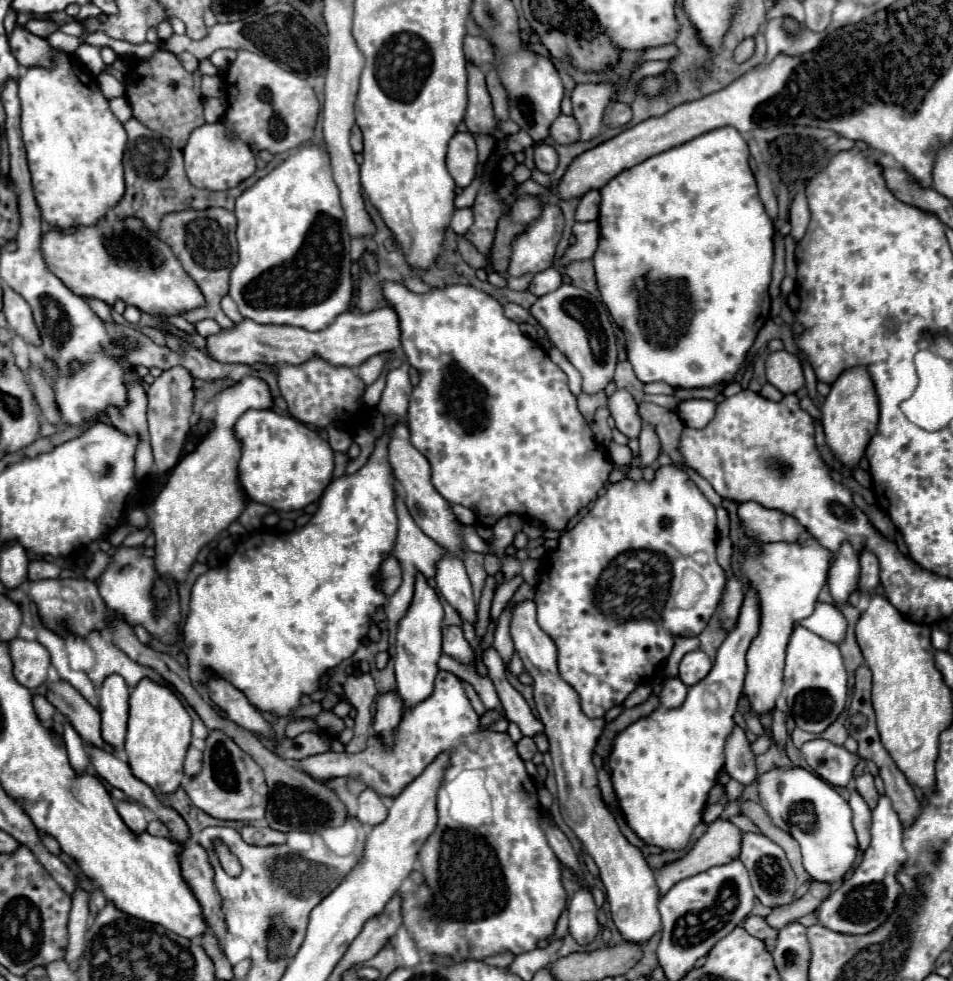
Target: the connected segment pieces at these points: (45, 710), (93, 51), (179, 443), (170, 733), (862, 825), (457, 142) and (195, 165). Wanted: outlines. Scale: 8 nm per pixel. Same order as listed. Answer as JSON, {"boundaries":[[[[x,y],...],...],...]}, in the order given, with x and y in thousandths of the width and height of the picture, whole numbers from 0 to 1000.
{"boundaries":[[[[35,709],[35,722],[37,722],[37,728],[43,736],[47,734],[54,734],[56,728],[58,728],[58,722],[49,716],[47,709]]],[[[85,45],[81,51],[79,51],[79,57],[85,65],[89,65],[100,77],[104,77],[106,73],[112,71],[112,65],[108,63],[106,55],[104,55],[104,49],[95,47],[95,45]]],[[[184,373],[179,377],[173,377],[167,385],[163,385],[154,404],[156,404],[154,426],[156,426],[156,442],[158,442],[163,475],[169,483],[175,483],[188,471],[198,440],[198,426],[200,426],[200,412],[203,412],[203,385],[194,375]]],[[[148,693],[135,712],[135,740],[131,754],[133,779],[142,793],[158,801],[163,809],[182,809],[192,793],[192,777],[200,758],[200,730],[190,714],[175,701]]],[[[893,805],[891,822],[895,826],[895,842],[901,856],[901,866],[908,869],[914,860],[914,826],[908,822],[908,815],[899,809],[899,805]]],[[[480,135],[471,145],[469,155],[469,173],[475,179],[477,188],[490,192],[501,175],[501,149],[498,141],[492,135]]],[[[232,122],[205,130],[200,135],[196,149],[192,151],[192,159],[194,159],[194,173],[200,188],[215,194],[247,192],[253,183],[261,181],[270,173],[268,155],[253,141],[240,139],[240,130]]]]}

